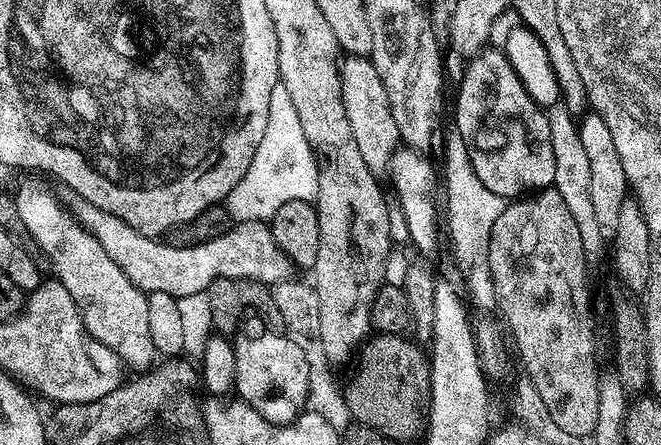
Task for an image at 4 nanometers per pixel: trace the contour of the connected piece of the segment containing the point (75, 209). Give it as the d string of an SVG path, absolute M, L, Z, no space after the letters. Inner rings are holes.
M68 190L64 194L63 203L76 221L96 239L106 254L110 254L110 258L114 258L114 262L118 262L118 270L122 270L122 274L126 274L126 278L130 278L130 282L134 282L134 286L146 294L157 292L183 298L207 292L218 278L246 278L271 286L282 282L289 275L289 256L272 237L271 227L259 219L233 223L226 234L210 242L178 248L171 242L160 244L164 242L143 236L122 222L122 218L94 206L76 191Z

